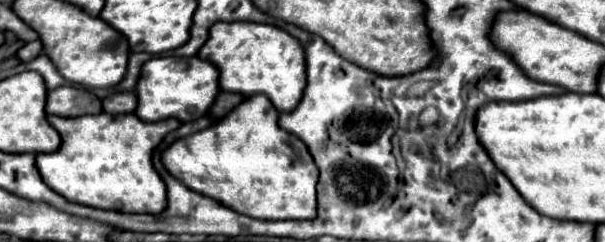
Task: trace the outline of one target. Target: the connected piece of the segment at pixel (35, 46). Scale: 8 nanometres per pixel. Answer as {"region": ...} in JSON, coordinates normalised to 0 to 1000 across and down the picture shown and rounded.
{"region":[[[50,169],[50,178],[43,178],[40,194],[30,202],[26,236],[30,236],[33,252],[53,252],[66,211],[69,211],[69,178],[66,178],[66,169]]]}

